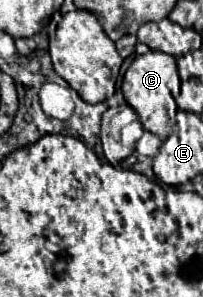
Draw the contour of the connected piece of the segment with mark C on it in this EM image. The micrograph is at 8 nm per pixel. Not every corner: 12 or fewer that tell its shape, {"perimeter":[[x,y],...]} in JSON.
{"perimeter":[[137,55],[123,95],[143,129],[167,139],[178,111],[175,57]]}

